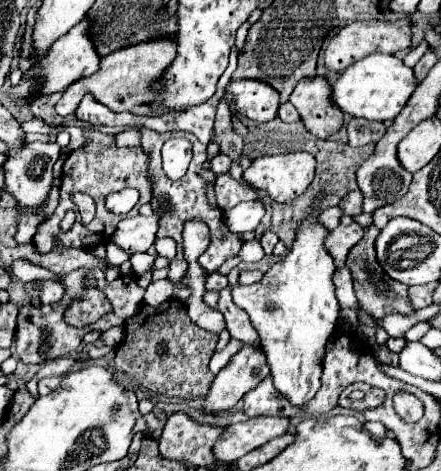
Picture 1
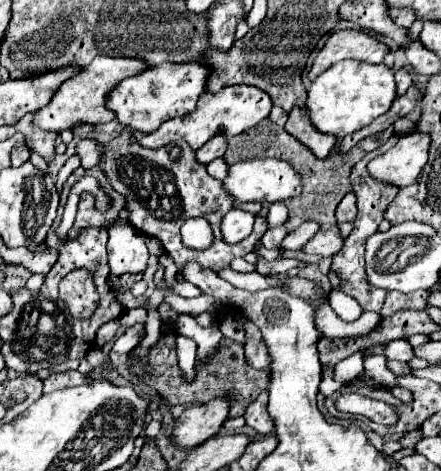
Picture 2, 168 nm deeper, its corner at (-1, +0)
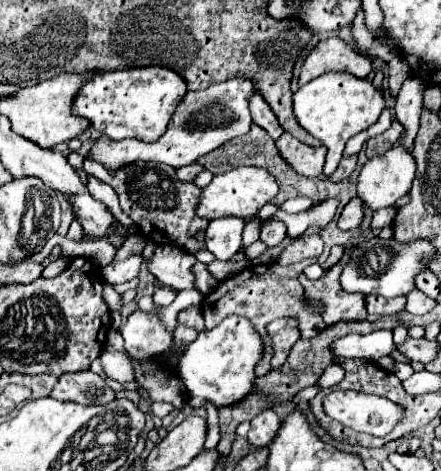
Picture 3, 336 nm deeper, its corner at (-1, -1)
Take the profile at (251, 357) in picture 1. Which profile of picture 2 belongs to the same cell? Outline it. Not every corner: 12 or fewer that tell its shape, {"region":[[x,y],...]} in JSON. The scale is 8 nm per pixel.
{"region":[[230,398],[186,408],[172,436],[190,448],[218,434]]}

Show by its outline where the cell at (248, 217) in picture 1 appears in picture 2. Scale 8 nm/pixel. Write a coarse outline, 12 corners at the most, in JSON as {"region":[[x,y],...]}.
{"region":[[232,208],[222,220],[224,240],[236,244],[252,232],[254,214]]}

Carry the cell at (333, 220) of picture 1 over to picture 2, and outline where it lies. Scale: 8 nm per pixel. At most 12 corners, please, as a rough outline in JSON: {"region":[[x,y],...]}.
{"region":[[302,222],[280,248],[302,250],[320,230],[318,222]]}

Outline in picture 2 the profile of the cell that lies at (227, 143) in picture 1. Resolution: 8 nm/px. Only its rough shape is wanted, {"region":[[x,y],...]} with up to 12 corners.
{"region":[[218,130],[200,150],[198,160],[208,164],[226,152],[228,138]]}

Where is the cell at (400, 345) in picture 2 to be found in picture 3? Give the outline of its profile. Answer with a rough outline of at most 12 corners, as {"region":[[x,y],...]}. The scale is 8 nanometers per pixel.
{"region":[[392,331],[348,334],[330,343],[339,358],[378,361],[396,349]]}

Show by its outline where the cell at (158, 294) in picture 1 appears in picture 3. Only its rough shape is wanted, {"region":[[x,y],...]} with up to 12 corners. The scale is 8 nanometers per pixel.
{"region":[[104,283],[102,295],[110,311],[122,307],[120,293]]}

